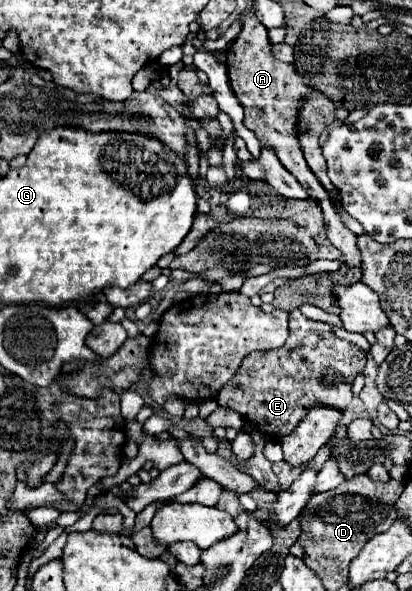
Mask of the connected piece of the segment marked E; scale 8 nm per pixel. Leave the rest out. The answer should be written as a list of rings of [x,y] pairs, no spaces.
[[[293,310],[289,316],[289,338],[285,346],[251,352],[239,366],[237,374],[219,390],[217,404],[243,414],[253,420],[263,434],[277,438],[289,434],[301,422],[309,404],[321,402],[347,408],[353,398],[353,380],[363,368],[365,356],[355,344],[337,338],[325,328],[325,322],[309,320],[299,310]]]

